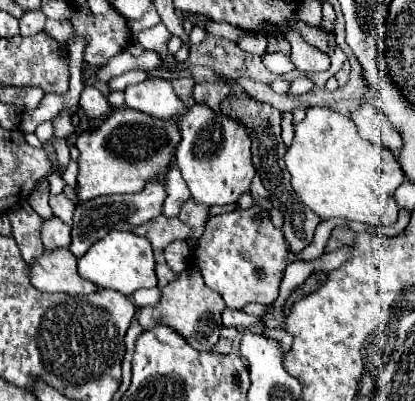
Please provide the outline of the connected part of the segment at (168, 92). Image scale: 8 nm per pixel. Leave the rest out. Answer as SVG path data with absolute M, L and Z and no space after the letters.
M146 78L134 86L124 88L124 104L154 114L156 118L176 118L186 110L182 100L174 94L172 86L164 78Z

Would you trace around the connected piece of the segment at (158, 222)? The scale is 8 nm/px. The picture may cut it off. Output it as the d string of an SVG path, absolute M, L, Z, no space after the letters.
M158 216L152 222L146 222L142 226L132 228L132 232L138 234L138 236L148 238L152 248L154 248L154 252L162 252L172 240L176 240L176 238L184 240L188 236L190 228L186 224L182 224L178 218L170 218L168 220L164 216Z

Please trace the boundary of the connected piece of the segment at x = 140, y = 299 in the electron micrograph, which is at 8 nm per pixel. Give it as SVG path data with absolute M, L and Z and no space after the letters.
M154 286L154 288L150 288L150 290L136 290L134 294L132 294L132 300L134 300L134 304L136 306L154 306L156 302L158 302L158 292L160 292L160 288L158 286Z

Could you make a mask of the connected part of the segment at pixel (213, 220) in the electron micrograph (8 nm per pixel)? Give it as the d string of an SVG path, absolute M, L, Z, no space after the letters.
M250 206L230 214L210 216L206 230L190 258L192 264L200 268L204 284L218 292L228 308L240 310L248 302L272 304L276 300L284 270L288 266L286 254L286 240L282 238L282 232L270 222L268 212L258 206Z

